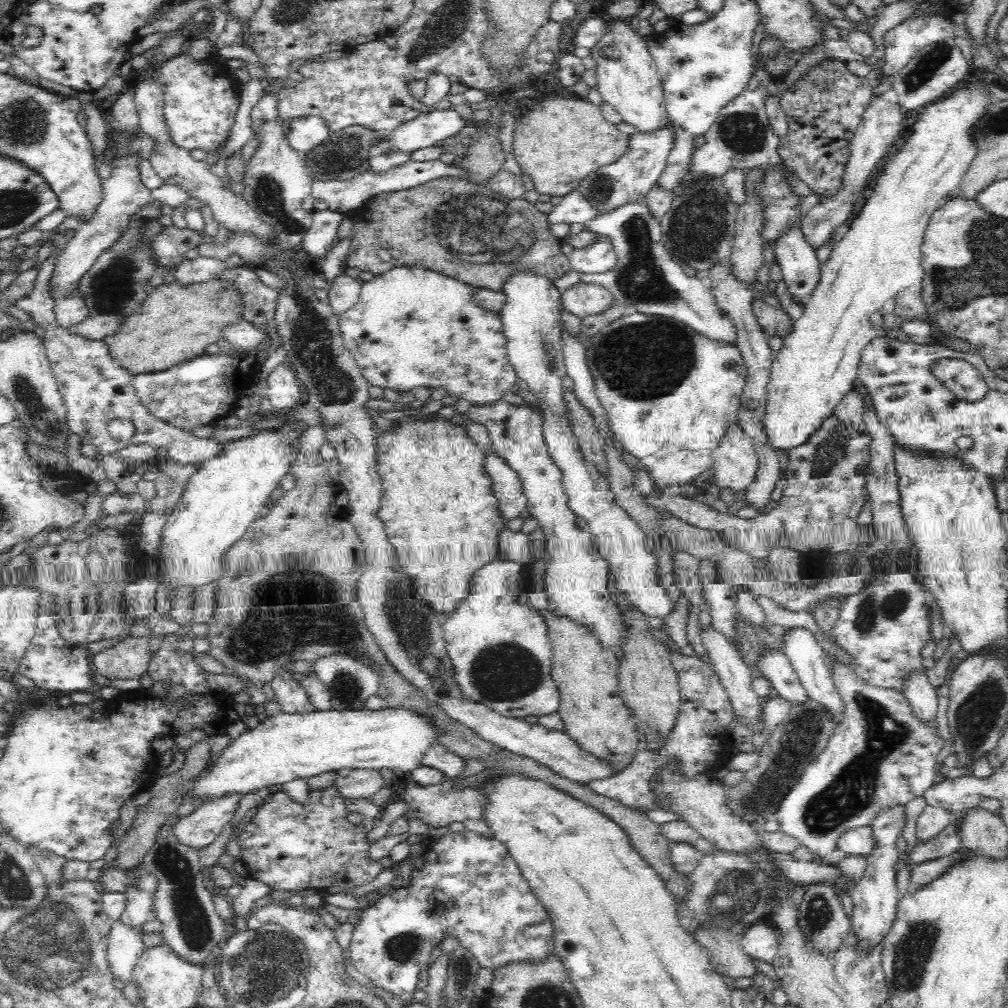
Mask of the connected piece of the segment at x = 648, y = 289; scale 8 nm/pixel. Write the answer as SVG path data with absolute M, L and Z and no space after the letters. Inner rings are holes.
M644 203L626 204L610 214L584 222L584 228L607 238L615 250L617 261L612 270L603 274L580 274L580 282L602 286L613 294L612 307L634 306L642 314L667 316L684 322L710 340L736 345L736 327L720 310L707 282L689 277L680 265L672 261L671 255L666 255L660 220L649 214L648 206Z

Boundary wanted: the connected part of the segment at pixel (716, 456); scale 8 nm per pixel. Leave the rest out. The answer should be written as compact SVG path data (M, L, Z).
M738 423L725 429L711 457L713 475L720 488L745 492L756 476L758 457L755 446Z

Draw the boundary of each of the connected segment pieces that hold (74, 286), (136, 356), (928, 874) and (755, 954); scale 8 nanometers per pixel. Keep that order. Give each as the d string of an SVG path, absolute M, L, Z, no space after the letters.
M113 114L112 117L114 135L112 134L108 148L110 150L110 162L108 163L112 164L112 172L106 180L101 180L102 199L94 215L88 221L79 223L75 235L67 242L54 262L54 271L50 274L48 291L54 300L76 293L82 276L88 272L98 256L123 235L132 216L138 210L153 203L151 190L142 184L140 172L138 172L138 164L144 159L140 157L138 151L132 149L134 140L140 136L140 128L136 131L122 131L117 126Z
M212 279L204 284L179 286L174 281L150 290L134 314L128 314L117 332L104 336L110 357L133 377L168 370L204 355L205 348L222 337L222 328L241 318L240 295L231 284Z
M961 847L946 856L934 858L934 860L926 860L920 864L911 866L911 886L919 887L934 882L938 877L941 877L946 871L949 871L956 863L973 857L974 854L967 848Z
M754 924L740 936L743 951L752 958L773 964L778 950L778 934L766 924Z

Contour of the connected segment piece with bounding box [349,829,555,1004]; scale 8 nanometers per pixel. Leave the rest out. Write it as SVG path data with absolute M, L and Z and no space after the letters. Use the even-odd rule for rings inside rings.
M464 829L462 832L452 832L449 830L447 834L444 834L442 838L438 839L428 836L426 840L423 841L423 844L425 846L425 855L423 854L424 866L422 866L420 870L415 868L412 870L412 876L410 876L412 882L410 882L410 886L408 886L408 888L397 888L388 894L388 896L382 895L372 906L361 910L361 919L359 923L353 927L353 935L351 936L349 944L351 962L355 968L362 974L365 974L377 988L380 987L388 993L392 993L396 998L399 998L403 1004L414 1002L413 994L416 991L418 974L422 972L423 966L428 965L428 958L431 955L432 948L434 948L438 942L442 942L442 940L446 940L446 938L452 938L452 936L460 942L460 946L474 955L480 968L490 969L491 971L495 971L497 968L510 963L542 962L543 958L548 957L550 953L554 953L555 944L552 919L542 905L542 902L540 902L531 891L528 881L522 876L518 865L516 865L516 861L514 861L514 858L512 858L512 855L510 855L503 842L500 842L496 838L484 838L484 836L480 836L480 834Z

